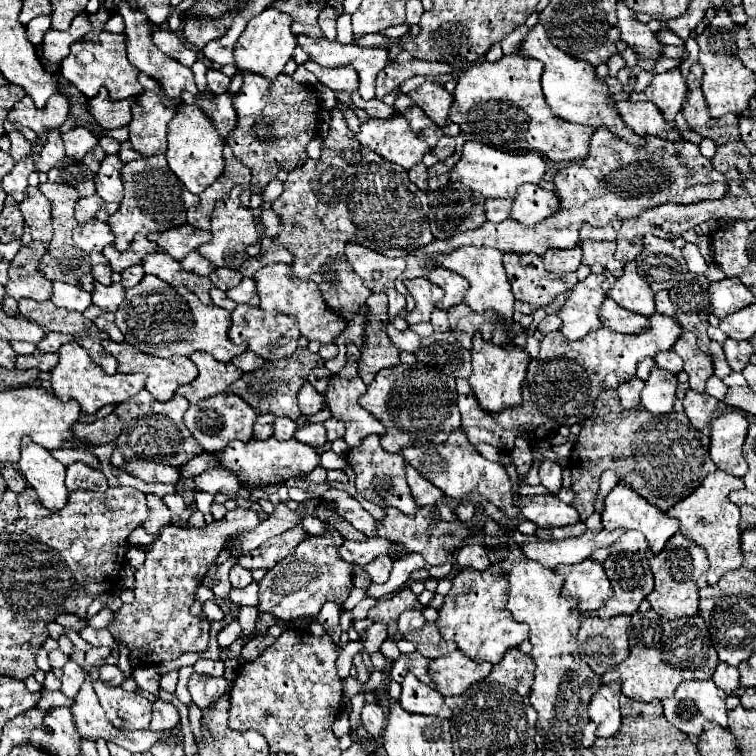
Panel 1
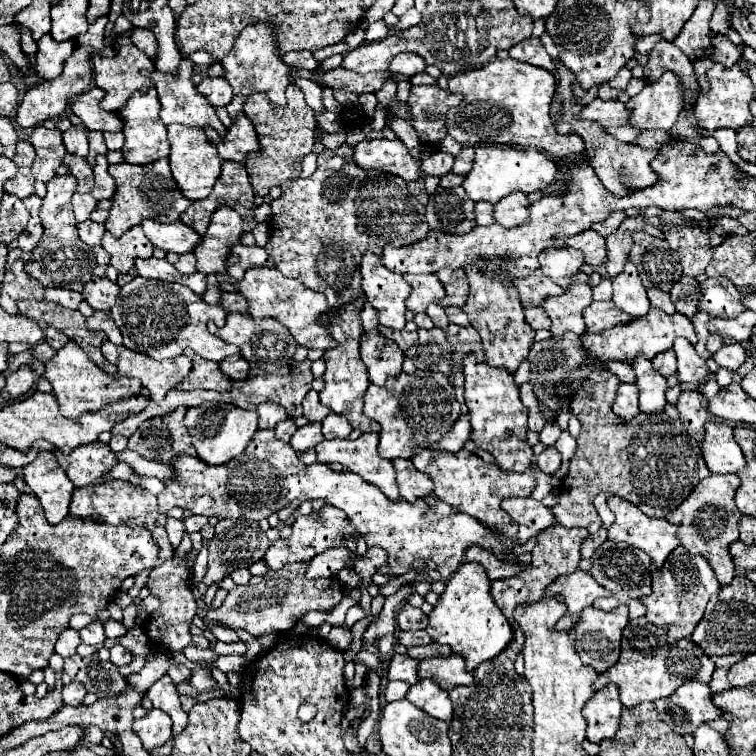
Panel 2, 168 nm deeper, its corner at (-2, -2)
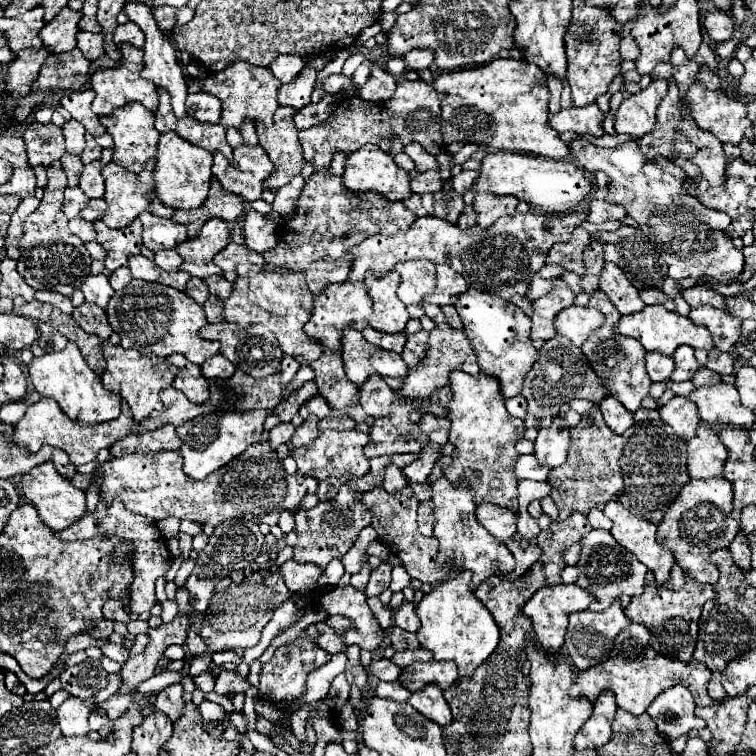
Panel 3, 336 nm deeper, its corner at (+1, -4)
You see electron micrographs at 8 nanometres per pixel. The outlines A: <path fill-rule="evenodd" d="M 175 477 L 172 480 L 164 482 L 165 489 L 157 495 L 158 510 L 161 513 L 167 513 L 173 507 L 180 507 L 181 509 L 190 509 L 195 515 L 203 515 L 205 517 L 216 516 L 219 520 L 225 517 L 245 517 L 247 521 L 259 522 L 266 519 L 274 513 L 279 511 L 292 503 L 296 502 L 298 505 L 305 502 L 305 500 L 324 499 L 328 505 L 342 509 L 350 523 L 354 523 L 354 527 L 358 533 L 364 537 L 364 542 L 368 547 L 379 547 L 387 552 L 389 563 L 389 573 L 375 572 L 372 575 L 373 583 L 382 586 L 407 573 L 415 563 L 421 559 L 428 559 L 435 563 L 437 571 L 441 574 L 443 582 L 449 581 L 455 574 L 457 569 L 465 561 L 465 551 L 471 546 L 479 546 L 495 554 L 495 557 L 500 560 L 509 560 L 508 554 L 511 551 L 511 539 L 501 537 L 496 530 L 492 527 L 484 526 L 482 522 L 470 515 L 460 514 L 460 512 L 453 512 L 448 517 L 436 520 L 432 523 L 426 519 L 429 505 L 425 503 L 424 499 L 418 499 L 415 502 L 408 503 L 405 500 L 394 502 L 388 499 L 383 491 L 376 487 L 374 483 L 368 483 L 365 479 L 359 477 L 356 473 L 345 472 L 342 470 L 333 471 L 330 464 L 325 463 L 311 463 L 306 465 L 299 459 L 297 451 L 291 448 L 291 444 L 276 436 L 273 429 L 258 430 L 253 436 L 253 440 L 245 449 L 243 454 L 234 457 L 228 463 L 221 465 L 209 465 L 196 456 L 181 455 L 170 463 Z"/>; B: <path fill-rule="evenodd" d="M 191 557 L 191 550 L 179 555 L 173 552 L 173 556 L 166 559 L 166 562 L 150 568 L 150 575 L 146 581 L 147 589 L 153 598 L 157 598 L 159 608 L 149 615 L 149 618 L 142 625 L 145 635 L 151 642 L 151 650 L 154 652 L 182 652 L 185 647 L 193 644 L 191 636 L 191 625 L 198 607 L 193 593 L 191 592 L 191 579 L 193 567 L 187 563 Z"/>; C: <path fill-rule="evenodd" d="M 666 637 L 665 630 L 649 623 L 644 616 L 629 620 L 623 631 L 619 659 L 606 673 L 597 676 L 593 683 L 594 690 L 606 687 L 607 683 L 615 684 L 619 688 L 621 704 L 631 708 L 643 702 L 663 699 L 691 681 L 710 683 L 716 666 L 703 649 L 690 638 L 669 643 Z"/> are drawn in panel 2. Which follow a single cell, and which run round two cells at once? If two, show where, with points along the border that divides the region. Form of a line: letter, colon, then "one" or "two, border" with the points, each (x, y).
A: one
B: one
C: one

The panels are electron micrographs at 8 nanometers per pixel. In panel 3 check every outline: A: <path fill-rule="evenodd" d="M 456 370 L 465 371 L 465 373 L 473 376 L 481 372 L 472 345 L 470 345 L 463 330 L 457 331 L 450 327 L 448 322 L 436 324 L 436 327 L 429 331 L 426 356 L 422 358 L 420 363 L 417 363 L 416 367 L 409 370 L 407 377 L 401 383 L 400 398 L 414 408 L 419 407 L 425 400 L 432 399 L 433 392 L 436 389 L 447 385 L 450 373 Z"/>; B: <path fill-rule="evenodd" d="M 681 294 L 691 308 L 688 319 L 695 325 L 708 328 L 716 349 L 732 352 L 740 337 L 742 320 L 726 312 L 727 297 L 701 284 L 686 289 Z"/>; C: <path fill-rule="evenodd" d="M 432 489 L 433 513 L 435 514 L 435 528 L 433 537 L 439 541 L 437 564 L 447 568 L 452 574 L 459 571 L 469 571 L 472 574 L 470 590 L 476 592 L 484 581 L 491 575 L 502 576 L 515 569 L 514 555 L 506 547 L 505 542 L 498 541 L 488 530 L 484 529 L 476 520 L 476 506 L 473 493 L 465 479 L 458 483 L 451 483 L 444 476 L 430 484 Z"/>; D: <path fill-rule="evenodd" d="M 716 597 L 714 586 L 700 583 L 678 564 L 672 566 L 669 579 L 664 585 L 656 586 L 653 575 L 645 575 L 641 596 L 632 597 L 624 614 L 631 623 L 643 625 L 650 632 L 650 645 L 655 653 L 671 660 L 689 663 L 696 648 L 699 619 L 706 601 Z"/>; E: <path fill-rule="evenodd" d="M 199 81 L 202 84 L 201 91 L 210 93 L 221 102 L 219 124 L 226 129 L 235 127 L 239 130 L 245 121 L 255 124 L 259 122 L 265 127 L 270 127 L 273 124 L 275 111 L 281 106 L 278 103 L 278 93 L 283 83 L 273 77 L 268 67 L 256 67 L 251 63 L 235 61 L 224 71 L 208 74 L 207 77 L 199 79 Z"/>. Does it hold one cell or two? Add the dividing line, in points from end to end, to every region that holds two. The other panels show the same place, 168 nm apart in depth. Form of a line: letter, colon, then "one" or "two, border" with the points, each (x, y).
A: one
B: two, border (691, 308), (698, 305), (709, 305), (725, 310)
C: one
D: one
E: one

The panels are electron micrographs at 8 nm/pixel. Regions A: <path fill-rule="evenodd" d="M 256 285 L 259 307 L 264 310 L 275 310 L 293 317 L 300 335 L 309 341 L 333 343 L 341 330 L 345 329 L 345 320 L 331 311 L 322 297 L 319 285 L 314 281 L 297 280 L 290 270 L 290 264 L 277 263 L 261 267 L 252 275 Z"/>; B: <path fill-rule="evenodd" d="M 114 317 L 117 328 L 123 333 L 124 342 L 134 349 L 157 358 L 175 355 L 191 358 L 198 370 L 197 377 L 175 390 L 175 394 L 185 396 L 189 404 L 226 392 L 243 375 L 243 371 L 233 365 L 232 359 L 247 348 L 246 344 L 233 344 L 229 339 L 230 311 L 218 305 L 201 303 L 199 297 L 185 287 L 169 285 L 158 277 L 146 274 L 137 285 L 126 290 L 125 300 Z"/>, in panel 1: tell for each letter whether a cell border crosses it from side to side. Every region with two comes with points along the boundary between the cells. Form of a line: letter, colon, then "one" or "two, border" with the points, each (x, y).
A: one
B: two, border (187, 355), (195, 350), (200, 350), (212, 354), (219, 361), (231, 362)

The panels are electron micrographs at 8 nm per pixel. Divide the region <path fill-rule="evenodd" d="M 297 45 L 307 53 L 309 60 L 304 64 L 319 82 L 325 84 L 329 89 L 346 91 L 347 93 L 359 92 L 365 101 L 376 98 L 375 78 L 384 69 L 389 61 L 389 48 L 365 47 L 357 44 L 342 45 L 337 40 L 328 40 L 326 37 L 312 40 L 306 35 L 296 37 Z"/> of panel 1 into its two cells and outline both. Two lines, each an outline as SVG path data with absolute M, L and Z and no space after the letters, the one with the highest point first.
M306 35L296 37L297 45L307 53L309 60L323 67L352 65L359 74L360 97L365 101L376 98L375 78L389 61L389 48L342 45L326 37L312 40Z
M307 60L304 64L305 69L308 69L319 82L325 84L329 89L336 91L346 91L353 93L359 88L359 74L352 65L342 65L337 67L323 67Z

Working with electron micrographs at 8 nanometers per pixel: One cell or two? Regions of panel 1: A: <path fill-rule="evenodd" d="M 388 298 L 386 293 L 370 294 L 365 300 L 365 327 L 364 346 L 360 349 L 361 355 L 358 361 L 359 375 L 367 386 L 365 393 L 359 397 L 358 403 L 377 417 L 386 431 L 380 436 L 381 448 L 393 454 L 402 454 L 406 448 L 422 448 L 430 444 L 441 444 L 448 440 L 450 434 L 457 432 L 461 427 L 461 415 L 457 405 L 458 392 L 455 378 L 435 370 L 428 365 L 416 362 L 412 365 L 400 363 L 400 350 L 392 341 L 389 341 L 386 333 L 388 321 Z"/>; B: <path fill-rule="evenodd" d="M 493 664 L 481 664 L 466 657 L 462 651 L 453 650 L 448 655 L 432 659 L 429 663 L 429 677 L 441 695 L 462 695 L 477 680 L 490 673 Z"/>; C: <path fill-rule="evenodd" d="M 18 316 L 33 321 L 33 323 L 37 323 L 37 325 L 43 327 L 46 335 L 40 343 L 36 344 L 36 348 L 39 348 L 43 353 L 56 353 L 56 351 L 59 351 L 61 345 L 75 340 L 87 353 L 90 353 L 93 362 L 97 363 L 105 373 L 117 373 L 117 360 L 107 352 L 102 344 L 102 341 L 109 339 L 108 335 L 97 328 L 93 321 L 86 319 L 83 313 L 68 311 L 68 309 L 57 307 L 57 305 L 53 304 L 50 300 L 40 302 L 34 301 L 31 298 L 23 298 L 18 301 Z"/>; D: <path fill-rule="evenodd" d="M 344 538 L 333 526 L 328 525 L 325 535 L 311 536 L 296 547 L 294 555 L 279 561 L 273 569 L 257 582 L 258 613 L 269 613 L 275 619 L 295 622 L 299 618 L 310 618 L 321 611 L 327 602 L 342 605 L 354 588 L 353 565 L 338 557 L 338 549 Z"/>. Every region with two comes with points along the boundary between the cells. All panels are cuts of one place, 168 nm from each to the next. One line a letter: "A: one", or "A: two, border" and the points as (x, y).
A: two, border (399, 361), (397, 364), (383, 368), (367, 386)
B: one
C: two, border (46, 332), (67, 332), (73, 339)
D: one

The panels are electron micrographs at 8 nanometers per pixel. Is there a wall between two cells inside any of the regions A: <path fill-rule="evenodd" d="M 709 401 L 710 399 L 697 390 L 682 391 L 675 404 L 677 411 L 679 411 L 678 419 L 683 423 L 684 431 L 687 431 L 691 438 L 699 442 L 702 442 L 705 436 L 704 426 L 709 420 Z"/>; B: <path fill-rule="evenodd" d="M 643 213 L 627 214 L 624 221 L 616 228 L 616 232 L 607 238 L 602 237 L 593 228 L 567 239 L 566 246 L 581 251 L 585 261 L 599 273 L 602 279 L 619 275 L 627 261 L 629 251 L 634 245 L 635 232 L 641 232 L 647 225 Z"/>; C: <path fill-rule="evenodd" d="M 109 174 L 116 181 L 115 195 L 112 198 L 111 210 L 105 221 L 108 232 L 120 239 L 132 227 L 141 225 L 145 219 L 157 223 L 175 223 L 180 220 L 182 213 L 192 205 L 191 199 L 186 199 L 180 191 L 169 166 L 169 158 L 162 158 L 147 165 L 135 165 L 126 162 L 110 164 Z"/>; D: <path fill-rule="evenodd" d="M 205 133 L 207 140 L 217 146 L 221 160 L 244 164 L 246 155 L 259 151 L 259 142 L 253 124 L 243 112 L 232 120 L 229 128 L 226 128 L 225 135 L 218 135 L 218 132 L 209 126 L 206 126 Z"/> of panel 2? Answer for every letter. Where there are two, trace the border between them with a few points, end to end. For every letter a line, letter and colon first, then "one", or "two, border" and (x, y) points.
A: one
B: two, border (606, 238), (605, 263), (606, 275), (608, 277)
C: one
D: one

